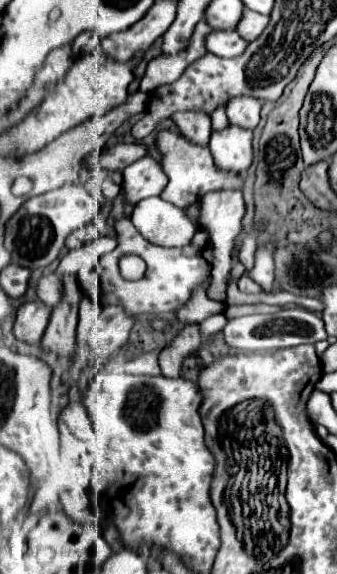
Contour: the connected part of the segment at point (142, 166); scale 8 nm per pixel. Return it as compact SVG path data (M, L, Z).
M151 156L139 158L137 162L129 164L123 170L121 190L125 202L131 206L149 196L159 196L163 186L165 186L165 174L161 174L159 162L153 160Z

